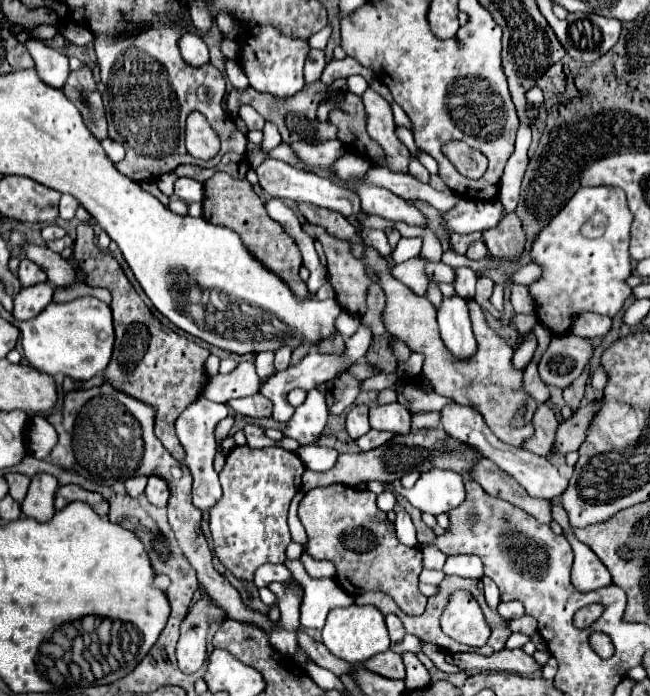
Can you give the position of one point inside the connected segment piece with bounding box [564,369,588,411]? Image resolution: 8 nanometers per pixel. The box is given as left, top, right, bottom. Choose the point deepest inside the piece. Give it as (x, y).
(573, 393)

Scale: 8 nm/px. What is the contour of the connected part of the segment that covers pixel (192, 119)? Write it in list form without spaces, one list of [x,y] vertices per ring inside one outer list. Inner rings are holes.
[[[198,111],[188,113],[186,119],[186,149],[196,159],[212,159],[220,151],[220,139],[206,117]]]

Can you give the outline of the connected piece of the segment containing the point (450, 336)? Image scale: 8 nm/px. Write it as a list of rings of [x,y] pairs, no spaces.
[[[460,295],[446,297],[442,301],[442,307],[438,309],[438,325],[440,325],[440,337],[454,355],[454,359],[470,359],[476,353],[476,339],[472,333],[472,323],[466,307],[466,299]]]

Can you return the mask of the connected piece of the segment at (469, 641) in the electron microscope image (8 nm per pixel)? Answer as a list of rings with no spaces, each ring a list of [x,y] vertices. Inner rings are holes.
[[[464,590],[452,594],[446,609],[442,611],[440,627],[454,641],[470,647],[482,647],[490,637],[490,627],[479,604]]]

